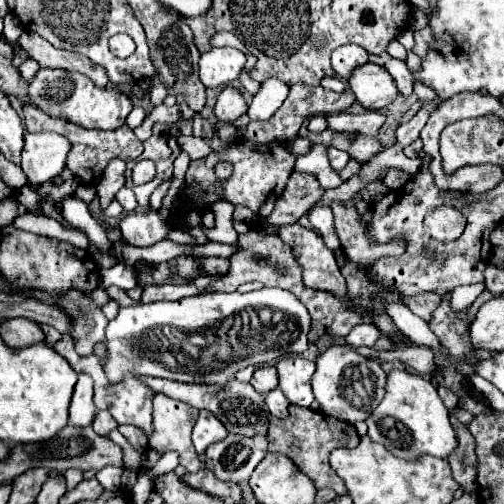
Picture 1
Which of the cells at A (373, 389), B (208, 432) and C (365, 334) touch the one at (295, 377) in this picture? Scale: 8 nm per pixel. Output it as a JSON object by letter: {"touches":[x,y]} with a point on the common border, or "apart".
{"A":{"touches":[312,378]},"B":"apart","C":"apart"}

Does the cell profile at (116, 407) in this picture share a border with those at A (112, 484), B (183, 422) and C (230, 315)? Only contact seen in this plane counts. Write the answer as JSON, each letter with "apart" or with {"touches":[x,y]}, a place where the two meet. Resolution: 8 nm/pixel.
{"A":"apart","B":{"touches":[152,414]},"C":{"touches":[117,381]}}

